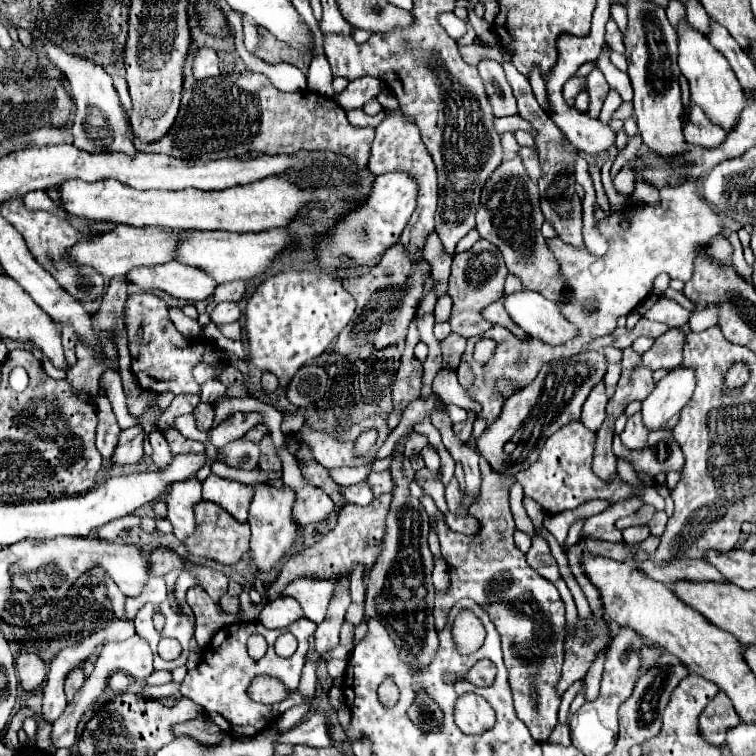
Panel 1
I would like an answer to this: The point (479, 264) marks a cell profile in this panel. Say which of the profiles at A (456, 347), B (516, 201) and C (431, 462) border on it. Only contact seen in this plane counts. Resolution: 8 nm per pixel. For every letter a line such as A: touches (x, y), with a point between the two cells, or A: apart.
A: touches (459, 334)
B: touches (498, 249)
C: apart

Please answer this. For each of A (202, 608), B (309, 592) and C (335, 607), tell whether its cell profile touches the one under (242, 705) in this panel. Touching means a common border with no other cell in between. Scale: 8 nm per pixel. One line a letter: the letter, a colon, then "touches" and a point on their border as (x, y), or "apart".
A: touches (217, 631)
B: touches (311, 620)
C: touches (312, 636)

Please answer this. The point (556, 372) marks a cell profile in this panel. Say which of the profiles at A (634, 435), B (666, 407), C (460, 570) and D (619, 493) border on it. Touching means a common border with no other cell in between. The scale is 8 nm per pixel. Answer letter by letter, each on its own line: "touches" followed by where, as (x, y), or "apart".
A: apart
B: apart
C: touches (495, 469)
D: touches (543, 444)

